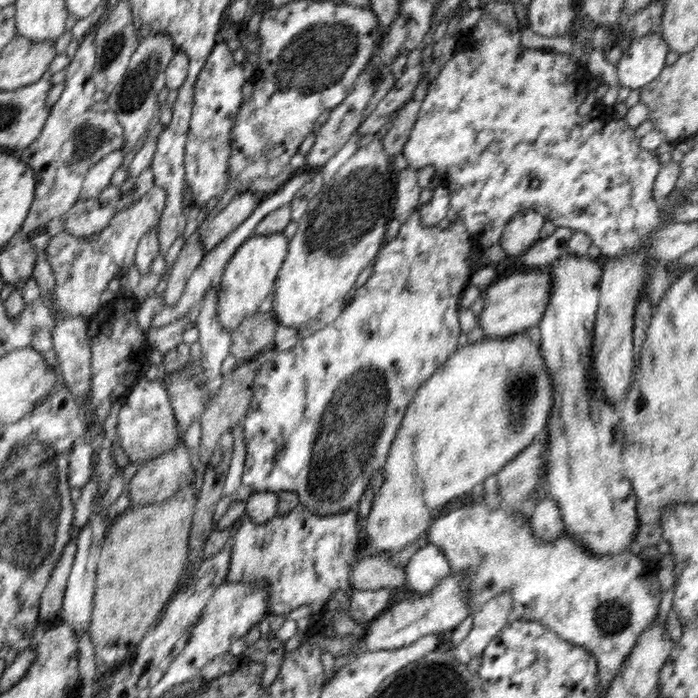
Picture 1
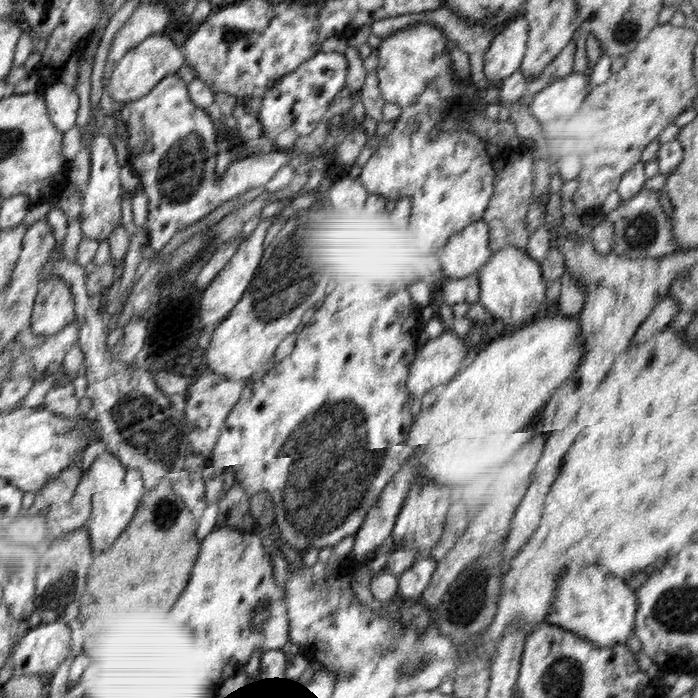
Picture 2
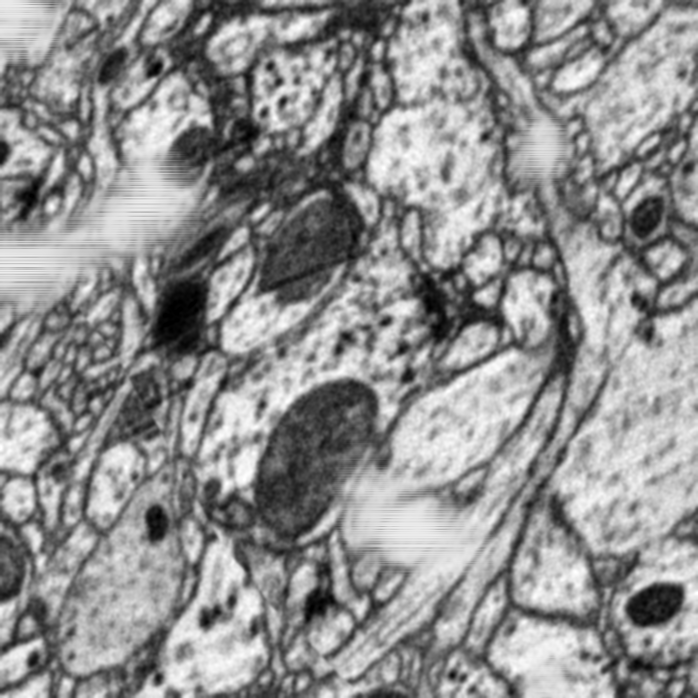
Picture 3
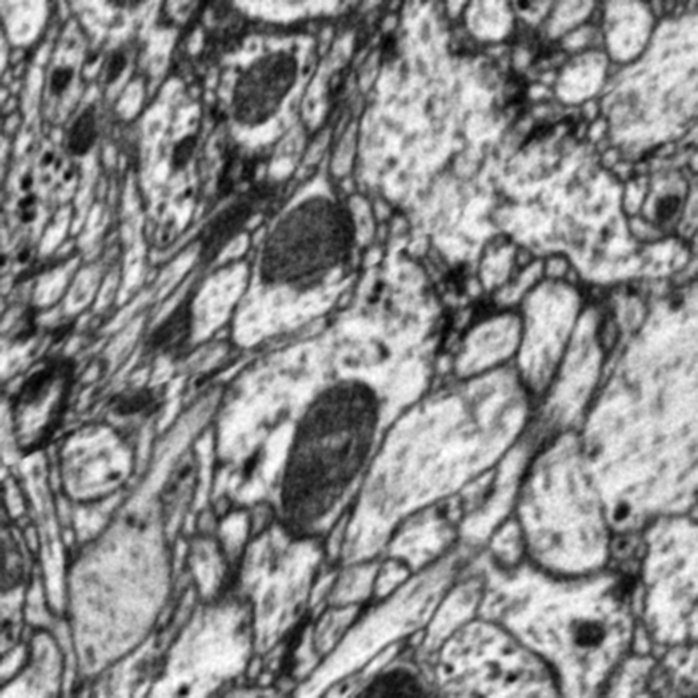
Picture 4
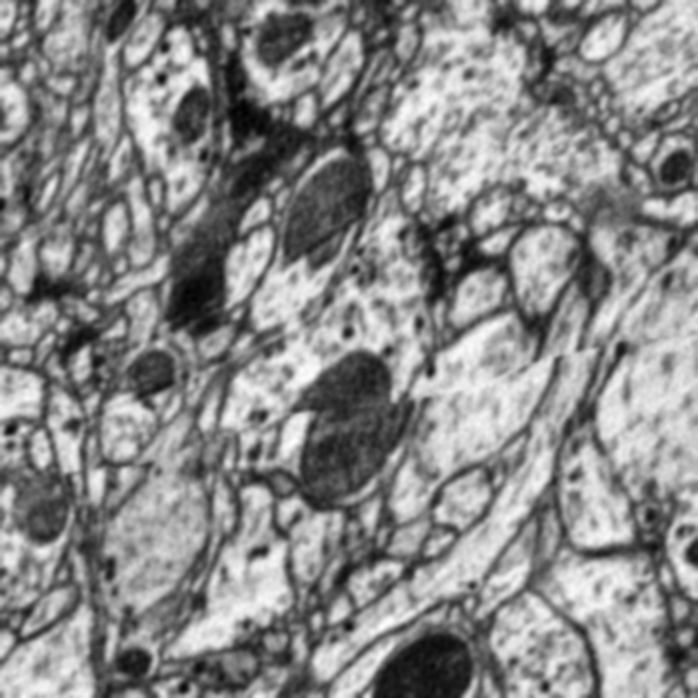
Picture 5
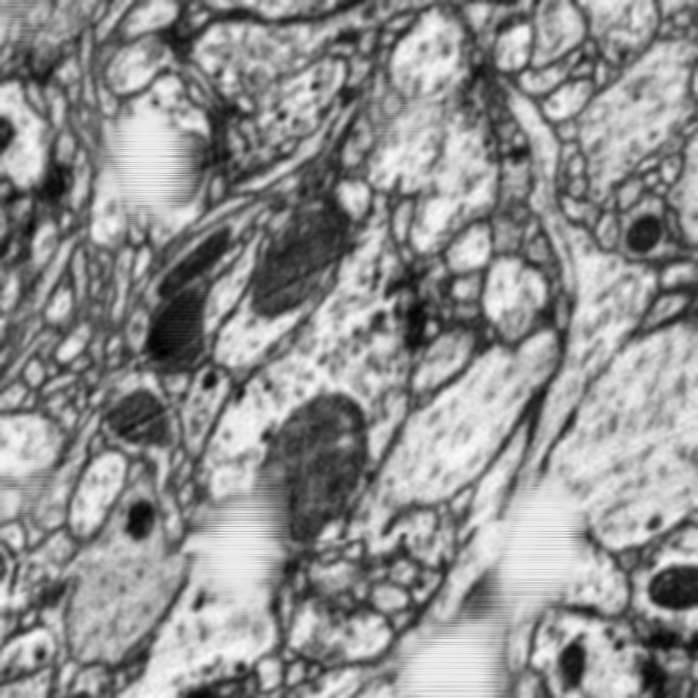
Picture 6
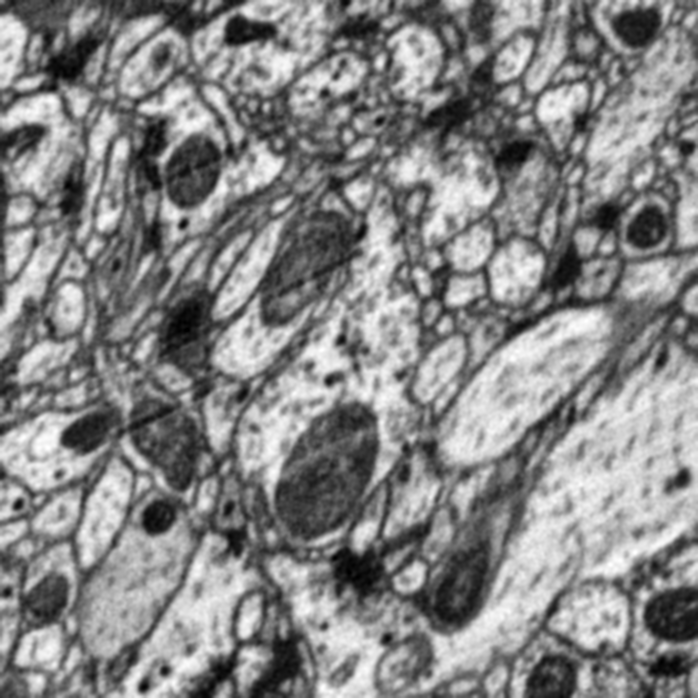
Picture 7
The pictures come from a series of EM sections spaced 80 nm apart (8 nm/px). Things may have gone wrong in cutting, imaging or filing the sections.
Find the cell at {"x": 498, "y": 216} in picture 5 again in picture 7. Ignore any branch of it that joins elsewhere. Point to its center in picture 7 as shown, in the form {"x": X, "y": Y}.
{"x": 468, "y": 252}

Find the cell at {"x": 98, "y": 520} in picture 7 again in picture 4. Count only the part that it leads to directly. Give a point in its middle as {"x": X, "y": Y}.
{"x": 94, "y": 463}

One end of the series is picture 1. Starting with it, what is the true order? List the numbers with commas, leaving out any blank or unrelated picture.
1, 4, 5, 3, 6, 2, 7

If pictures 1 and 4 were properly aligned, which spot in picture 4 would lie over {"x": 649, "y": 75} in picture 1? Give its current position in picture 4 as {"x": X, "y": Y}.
{"x": 593, "y": 87}

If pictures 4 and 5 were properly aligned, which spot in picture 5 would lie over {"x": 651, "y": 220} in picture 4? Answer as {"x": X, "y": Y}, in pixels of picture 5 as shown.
{"x": 659, "y": 175}

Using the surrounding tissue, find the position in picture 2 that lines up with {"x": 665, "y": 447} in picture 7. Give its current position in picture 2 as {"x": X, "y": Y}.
{"x": 675, "y": 445}

